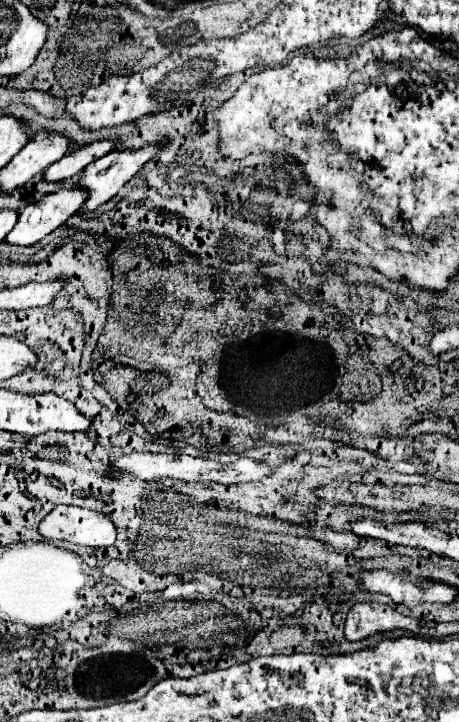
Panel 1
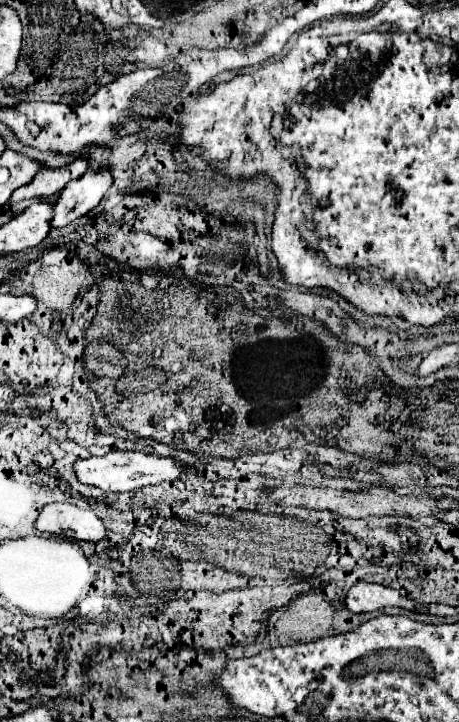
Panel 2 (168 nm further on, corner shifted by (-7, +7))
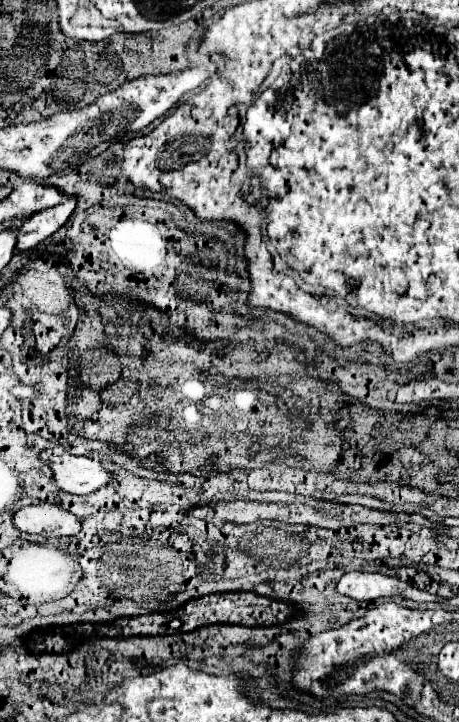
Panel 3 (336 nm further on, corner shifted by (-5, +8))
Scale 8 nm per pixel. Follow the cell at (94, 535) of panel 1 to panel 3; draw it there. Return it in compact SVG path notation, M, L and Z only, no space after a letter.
M56 504L26 506L14 514L14 526L28 534L54 536L76 536L82 530L82 522L72 512Z

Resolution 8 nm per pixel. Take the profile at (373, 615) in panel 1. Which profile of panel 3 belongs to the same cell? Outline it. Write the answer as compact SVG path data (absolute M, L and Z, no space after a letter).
M348 572L338 582L338 592L356 600L378 600L378 598L392 598L392 596L404 596L406 584L398 578L390 578L384 574L366 574L366 572Z

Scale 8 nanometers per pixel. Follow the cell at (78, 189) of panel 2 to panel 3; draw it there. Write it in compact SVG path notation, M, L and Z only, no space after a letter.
M68 196L58 206L52 206L52 208L40 210L40 212L34 212L24 222L24 226L18 230L16 252L18 250L30 250L36 244L40 244L42 240L46 240L50 234L54 234L56 230L60 230L68 222L68 218L74 212L76 204L78 204L78 198L76 196Z

